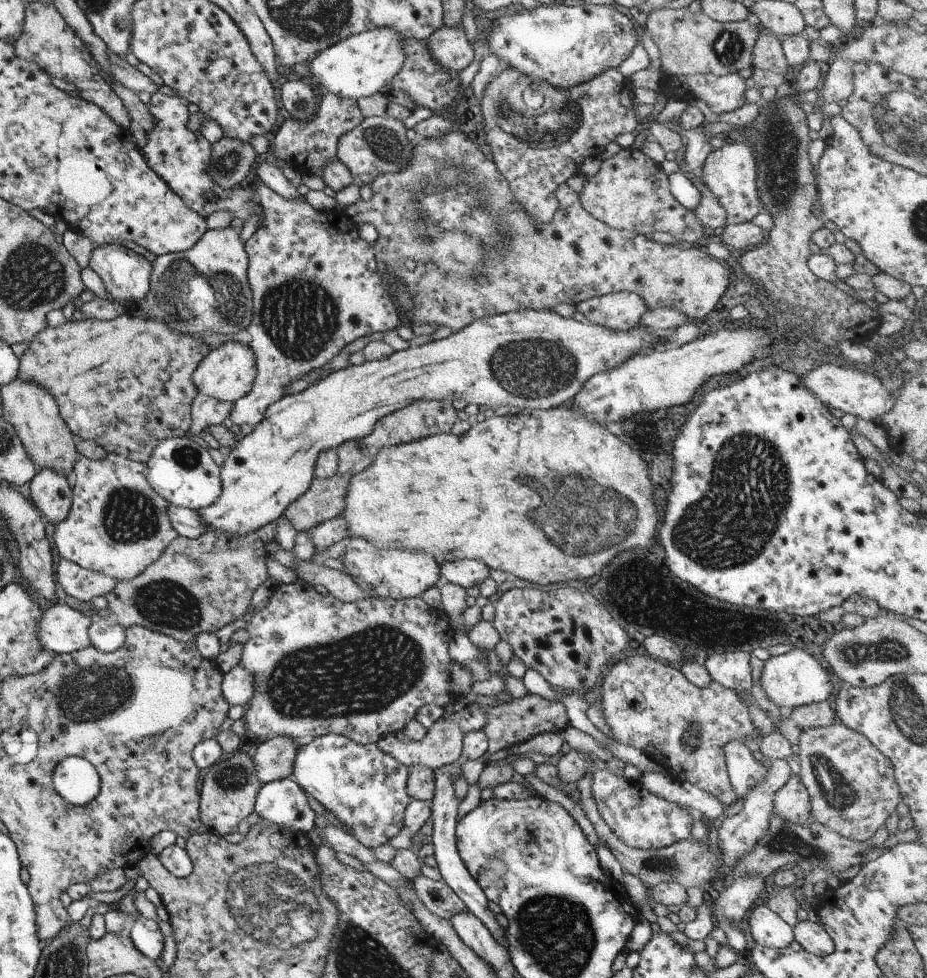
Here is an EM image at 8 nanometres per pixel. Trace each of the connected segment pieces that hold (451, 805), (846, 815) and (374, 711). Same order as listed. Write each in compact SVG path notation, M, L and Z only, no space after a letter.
M458 759L455 762L451 762L451 764L445 764L445 766L433 770L434 793L431 800L432 806L430 807L433 850L430 853L435 859L435 864L442 878L441 880L445 881L447 886L455 892L455 896L465 904L467 911L471 912L475 918L478 918L483 923L483 926L491 933L491 936L505 946L504 930L497 924L495 915L487 907L488 900L485 898L481 888L479 888L479 885L473 880L469 872L467 872L465 866L463 866L463 862L461 862L456 849L455 826L457 820L455 820L455 816L457 816L460 802L453 793L453 780L455 780L455 776L461 774L461 762L462 759Z
M838 721L825 728L802 730L794 752L799 764L798 776L809 795L811 821L837 832L846 839L857 842L870 839L901 801L891 761L887 760L865 736Z
M295 580L287 584L280 584L279 586L277 585L277 589L271 593L269 600L267 600L267 605L261 608L258 612L254 613L247 622L246 631L248 638L241 647L242 651L238 664L239 666L243 666L247 672L251 672L251 676L253 676L253 698L245 705L242 718L245 727L246 738L255 741L262 741L264 739L270 739L275 736L289 736L289 738L301 738L301 736L303 736L303 740L309 740L309 738L319 738L319 736L325 736L326 734L336 734L346 736L349 738L349 740L353 740L353 742L357 744L373 744L386 734L393 734L397 731L400 731L405 726L405 724L407 724L407 722L414 718L417 709L421 708L421 706L433 703L443 708L448 703L453 702L454 698L450 692L449 686L449 664L452 662L452 660L449 658L448 646L450 645L450 641L454 635L454 632L449 632L450 628L447 628L447 622L445 622L445 616L443 616L443 612L437 612L437 610L428 610L428 608L431 608L431 606L428 607L427 604L423 602L421 596L415 598L405 598L405 600L387 600L384 598L367 597L366 599L361 599L354 603L346 603L335 600L335 598L329 594L326 596L317 594L317 592L315 592L315 590L313 590L309 584L306 584L301 580Z

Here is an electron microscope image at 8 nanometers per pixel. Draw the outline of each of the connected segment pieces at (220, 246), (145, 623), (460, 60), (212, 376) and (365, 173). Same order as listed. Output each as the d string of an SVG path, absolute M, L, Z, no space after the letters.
M231 227L206 230L195 246L182 253L159 255L150 262L149 292L137 310L145 310L169 330L198 338L200 334L241 334L253 316L252 294L246 278L247 255Z
M209 529L196 539L177 535L173 542L169 542L161 556L141 574L133 580L116 581L113 590L104 596L107 601L106 609L117 616L123 628L142 626L171 636L177 642L193 641L201 632L215 632L234 619L241 619L245 611L249 610L253 591L269 577L266 559L263 541L255 532L231 536Z
M441 25L425 40L431 58L449 72L463 70L473 60L471 44L462 28Z
M244 338L239 341L227 340L216 348L210 349L191 374L191 382L198 393L205 394L215 400L234 402L249 392L255 375L255 356Z
M363 117L361 122L337 138L336 156L350 172L352 184L359 188L373 182L381 174L397 174L409 162L413 154L414 141L405 136L403 123L393 117Z

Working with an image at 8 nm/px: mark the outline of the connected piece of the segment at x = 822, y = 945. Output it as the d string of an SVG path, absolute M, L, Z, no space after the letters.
M807 920L797 921L797 924L792 926L792 932L800 948L813 956L823 957L831 954L834 949L834 944L823 925Z

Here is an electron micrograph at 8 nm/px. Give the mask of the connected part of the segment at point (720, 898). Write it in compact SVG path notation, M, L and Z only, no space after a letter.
M739 876L739 878L732 879L725 886L723 892L719 892L715 900L710 900L714 923L713 926L720 928L725 933L727 939L726 945L737 952L746 950L745 936L737 928L737 920L743 918L743 914L750 910L757 902L761 902L766 898L764 890L763 876Z

